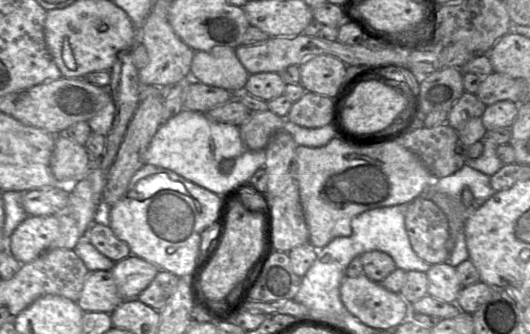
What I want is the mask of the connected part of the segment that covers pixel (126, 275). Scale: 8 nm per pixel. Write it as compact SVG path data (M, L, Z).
M135 255L116 262L111 270L123 300L137 298L159 272L159 268Z

